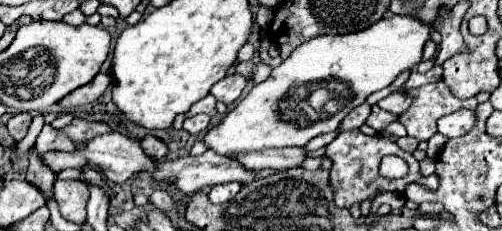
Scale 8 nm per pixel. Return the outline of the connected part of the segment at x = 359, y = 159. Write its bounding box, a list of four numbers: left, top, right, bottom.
[327,130,421,208]

